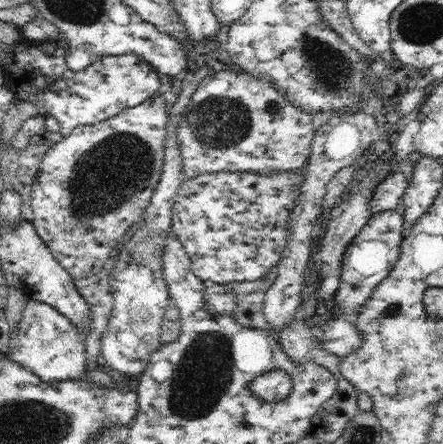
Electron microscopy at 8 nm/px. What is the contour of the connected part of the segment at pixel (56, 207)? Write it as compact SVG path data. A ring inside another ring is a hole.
M149 97L141 105L136 107L129 107L124 111L121 111L116 117L105 119L103 122L95 123L94 125L80 126L75 128L68 136L64 136L62 141L59 141L56 145L53 145L49 151L47 151L45 157L40 163L38 174L34 179L32 185L32 192L30 193L30 207L32 208L34 219L32 220L35 230L41 236L41 239L47 244L47 247L51 250L53 257L63 266L73 279L88 278L97 275L103 266L109 261L109 255L111 255L111 249L116 246L120 246L122 242L126 240L127 230L138 222L144 215L146 207L150 203L150 199L153 195L154 189L157 187L158 181L161 177L161 171L164 164L165 154L165 134L167 123L169 122L169 115L166 109L165 99L161 97Z

